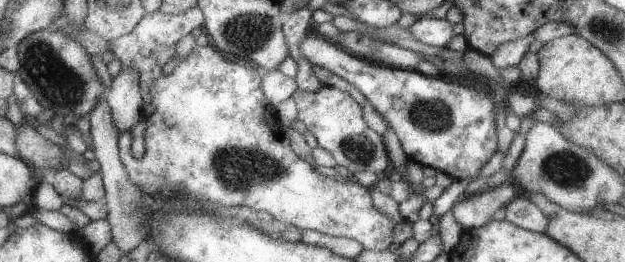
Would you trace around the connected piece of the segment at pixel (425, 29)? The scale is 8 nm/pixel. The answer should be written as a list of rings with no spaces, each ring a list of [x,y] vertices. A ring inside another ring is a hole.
[[[418,17],[416,21],[406,30],[411,33],[411,37],[415,41],[421,41],[425,45],[433,45],[433,47],[446,47],[447,42],[453,33],[451,32],[452,23],[445,18],[425,18]]]

